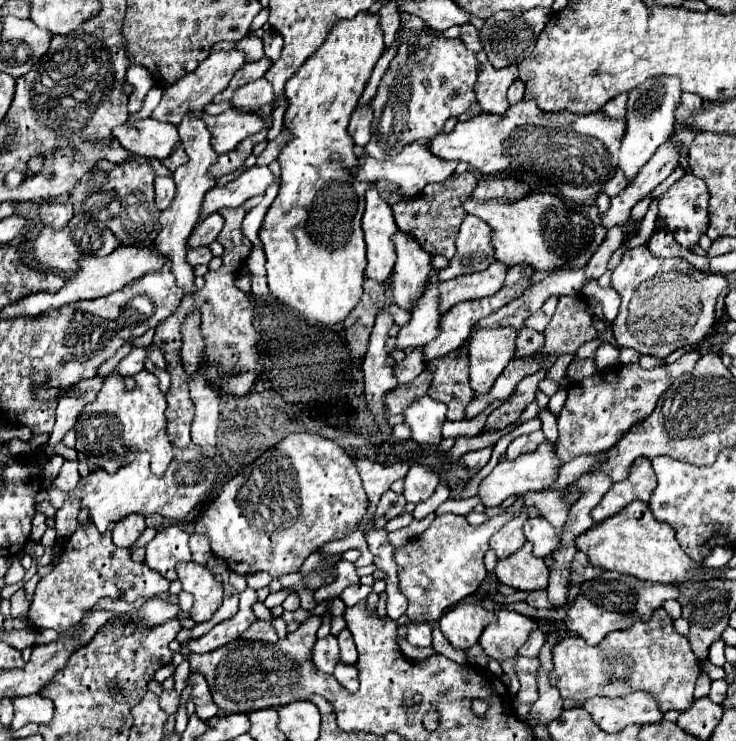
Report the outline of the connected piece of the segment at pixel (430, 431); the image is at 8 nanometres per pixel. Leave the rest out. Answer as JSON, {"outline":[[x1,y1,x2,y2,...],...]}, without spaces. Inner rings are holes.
{"outline":[[431,396,415,398,415,402,411,402,403,412,405,424,411,428,411,438,425,446,439,444,445,412,447,412,447,406,433,400]]}

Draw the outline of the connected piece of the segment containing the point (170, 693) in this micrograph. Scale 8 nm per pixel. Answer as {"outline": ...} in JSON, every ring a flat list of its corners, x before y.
{"outline":[[173,688,173,690,163,690,159,698,161,698,161,702,159,702,161,708,163,708,165,712,173,714,173,712,177,710,177,706,179,706,179,702,181,702,183,696,181,696,181,692,179,692,177,688]]}

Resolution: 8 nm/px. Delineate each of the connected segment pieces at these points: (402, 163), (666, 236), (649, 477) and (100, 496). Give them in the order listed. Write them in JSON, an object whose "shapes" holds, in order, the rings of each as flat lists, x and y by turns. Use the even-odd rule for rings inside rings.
{"shapes":[[[423,140,423,142,413,142,413,144,403,146,403,150,399,154,385,158,385,160,377,160,377,158,371,158,369,154,363,154,361,164,357,168,353,168,351,174,367,180,371,184,385,180,387,184,393,184,399,190,399,194,411,198,411,196,417,196,425,188,425,184,447,180,455,172,455,168,457,168,457,162,447,162,443,158,437,158,435,154,429,152,429,148,425,146,425,140]],[[657,230,653,234,653,238,647,242,647,248,651,250,651,254,655,256,663,256,663,258,669,258,669,256,677,256,677,258,683,258,685,262,691,262,695,268,707,268,707,258,703,256,697,256,695,252,679,246,673,238,673,234,669,230]],[[647,458,635,460,631,474,625,480,615,482,611,486,609,494,603,496,599,506,595,506,591,510,593,522,599,524,599,522,611,518,613,514,623,510,633,500,647,502,651,498,655,486,657,486,657,478,655,478,655,472,651,470,651,460,647,460]],[[191,444,189,448,177,452,177,456,173,458,173,462,169,464,167,472,163,476,155,476,150,470,150,456,146,451,137,450,135,452,135,460,123,468,119,468,117,472,109,474,105,470,93,470,91,476,87,480,79,482,79,490,81,490,81,506,89,508,89,516,93,520,93,524,97,526,99,532,105,532,105,528,109,526,109,522,117,522,119,518,137,512,143,516,149,514,161,514,165,518,173,518,173,520,183,520,197,504,201,504,207,496,207,492,211,490,213,482,217,478,217,464,211,456,207,456,205,452,201,452,195,444]]]}

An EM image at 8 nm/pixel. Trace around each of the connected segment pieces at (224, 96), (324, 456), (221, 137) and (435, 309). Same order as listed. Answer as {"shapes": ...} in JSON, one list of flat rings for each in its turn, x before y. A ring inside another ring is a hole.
{"shapes":[[[261,58,259,62,245,64,245,66,231,78,229,86,219,94,219,98,221,98,221,100,231,100,233,92,235,92,239,86,243,86,243,84,247,84,247,82,251,82,251,80,261,78,261,76,267,72,269,66,271,66,271,60,267,60,267,58]],[[289,434,221,488,219,496,197,520,195,532,211,538,213,554,223,558,233,572,253,574,265,570,273,578,281,578,297,572,303,560,323,544,355,532,365,508,367,496,355,460,341,446,317,434]],[[227,110,223,114,217,116,209,116,205,118,207,128,211,130,213,138,211,138,211,146,217,154,223,152,231,152,239,146,239,142,243,142,247,136,257,134,261,130,269,130,271,126,261,120,255,114,245,114,241,110]],[[431,274,427,290,423,298,419,298,411,322,399,330,397,334,397,346,403,348,415,348,415,346,425,346,431,342,435,336,439,336,439,326,441,326,441,310,439,310,439,278,437,274]]]}

